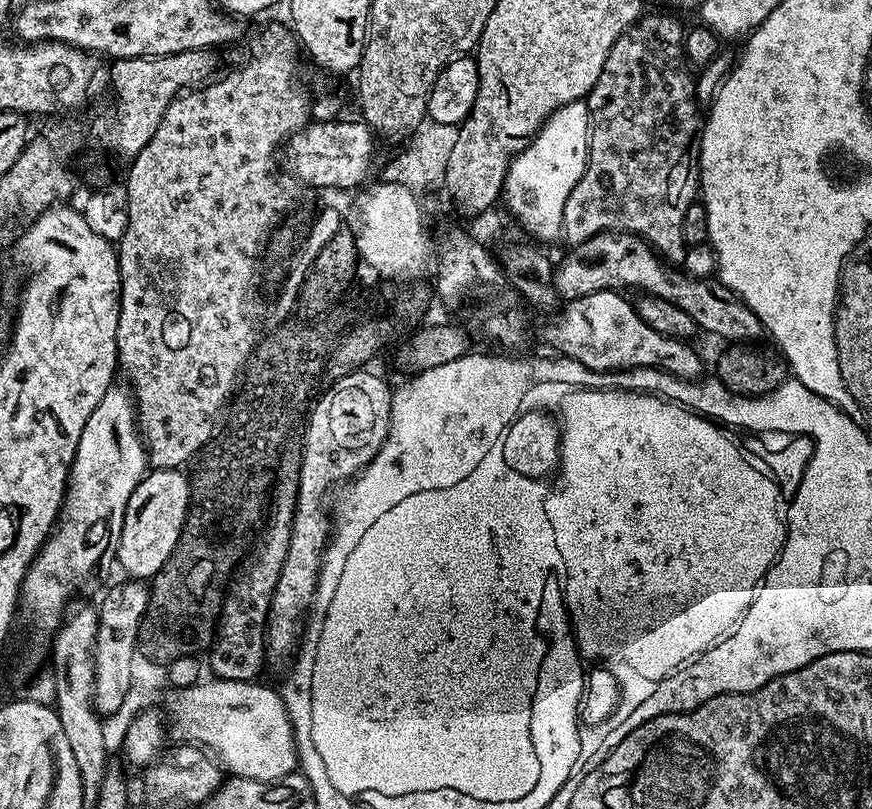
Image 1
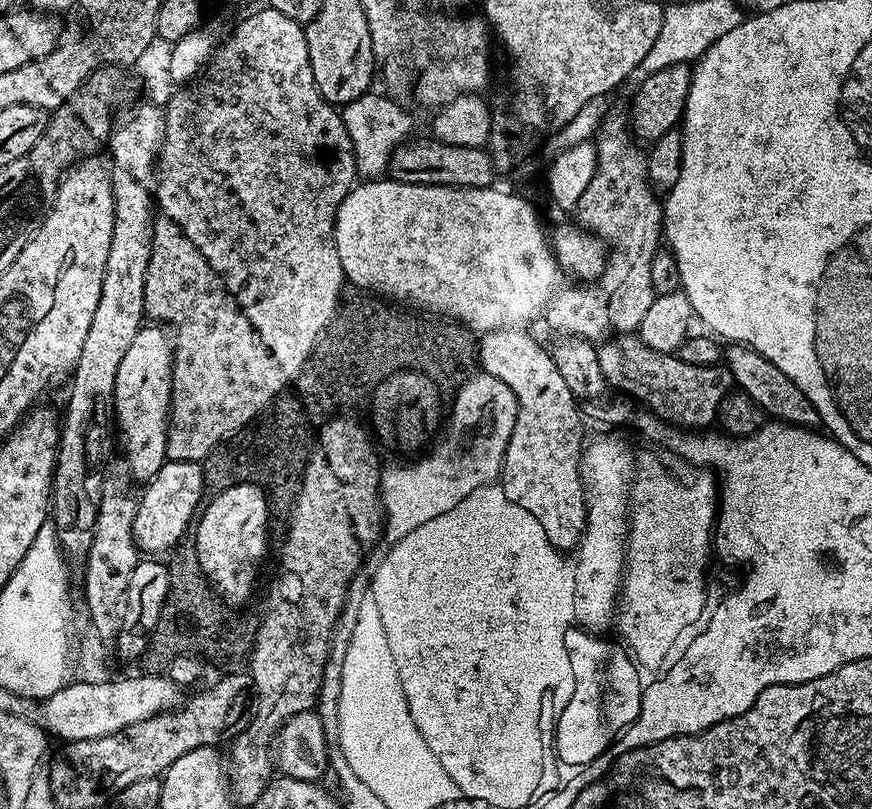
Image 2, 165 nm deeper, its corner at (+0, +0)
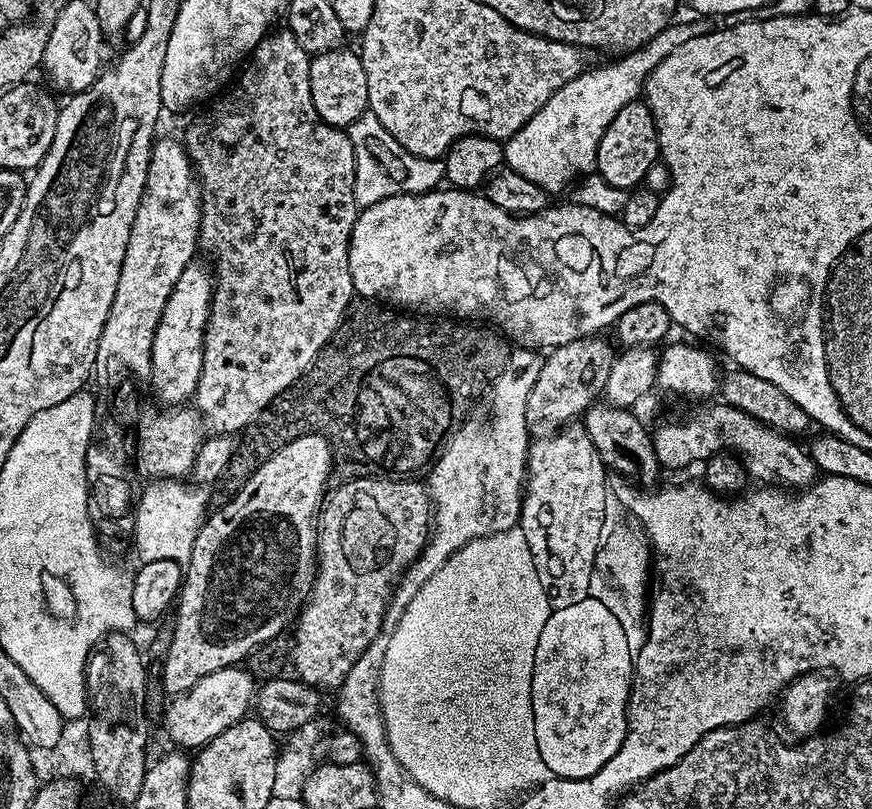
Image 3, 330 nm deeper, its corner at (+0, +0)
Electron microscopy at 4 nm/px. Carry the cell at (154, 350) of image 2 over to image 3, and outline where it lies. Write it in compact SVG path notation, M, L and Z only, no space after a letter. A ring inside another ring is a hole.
M199 262L188 264L186 270L182 270L182 278L174 282L174 294L170 294L166 310L162 310L162 322L158 322L152 347L150 385L161 400L161 405L180 406L193 399L198 378L202 374L204 331L212 309L213 287L213 273L207 272Z

